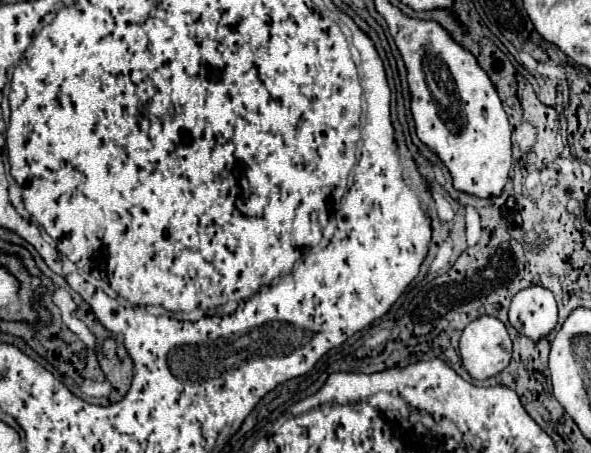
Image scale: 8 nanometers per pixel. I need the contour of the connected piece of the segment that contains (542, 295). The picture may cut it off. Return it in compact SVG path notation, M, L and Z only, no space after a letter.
M530 286L520 290L508 310L510 324L518 334L530 340L540 340L550 334L558 322L558 308L554 294L544 286Z

